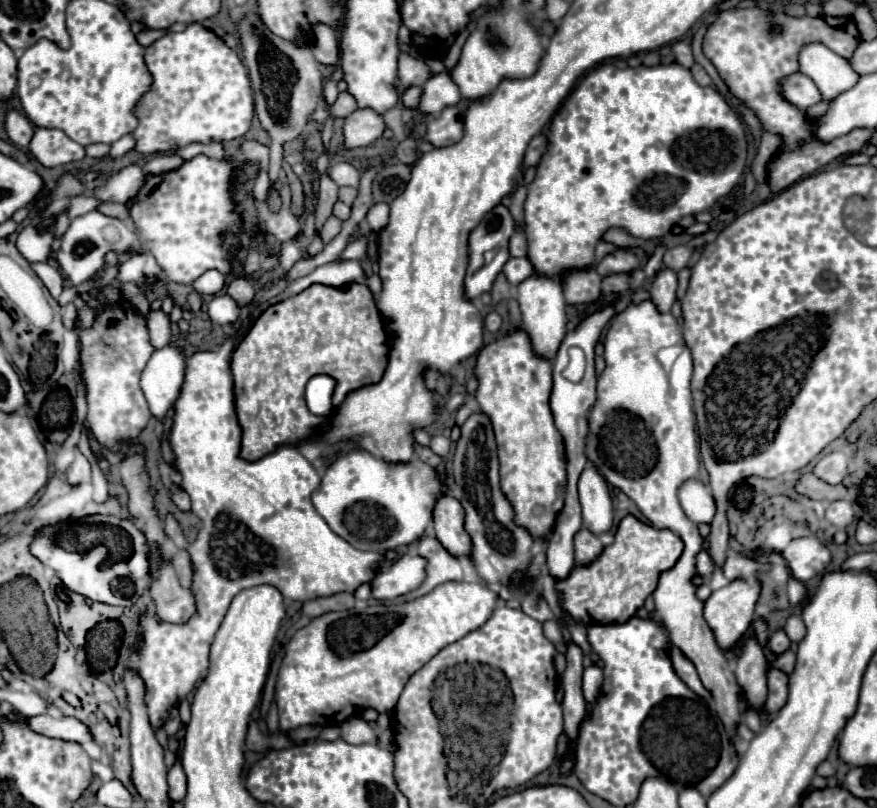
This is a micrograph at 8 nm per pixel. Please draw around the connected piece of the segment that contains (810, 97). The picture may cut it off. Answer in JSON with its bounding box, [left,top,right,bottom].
[780,72,822,110]

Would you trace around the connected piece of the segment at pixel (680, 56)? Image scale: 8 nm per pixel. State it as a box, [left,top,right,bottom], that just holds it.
[672,40,694,68]

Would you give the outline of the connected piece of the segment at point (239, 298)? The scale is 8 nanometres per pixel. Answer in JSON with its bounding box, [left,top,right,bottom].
[226,278,254,306]

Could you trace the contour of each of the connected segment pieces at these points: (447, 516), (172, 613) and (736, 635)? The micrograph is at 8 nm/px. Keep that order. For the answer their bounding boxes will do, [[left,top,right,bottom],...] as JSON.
[[434,496,472,558],[150,558,196,624],[704,580,760,650]]

